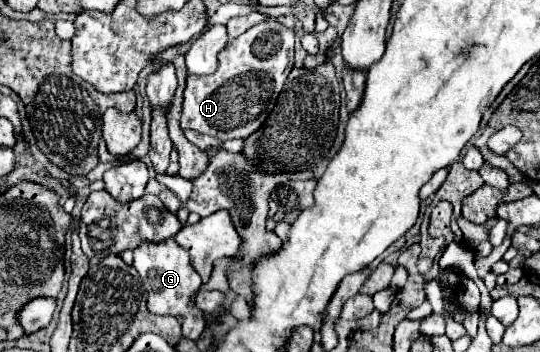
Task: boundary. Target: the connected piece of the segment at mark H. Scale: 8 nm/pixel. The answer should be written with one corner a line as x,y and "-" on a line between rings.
275,19
253,25
237,39
229,39
227,47
219,53
215,75
187,77
181,129
193,129
219,141
245,139
257,131
271,113
271,107
275,107
275,99
293,67
293,45
295,33

